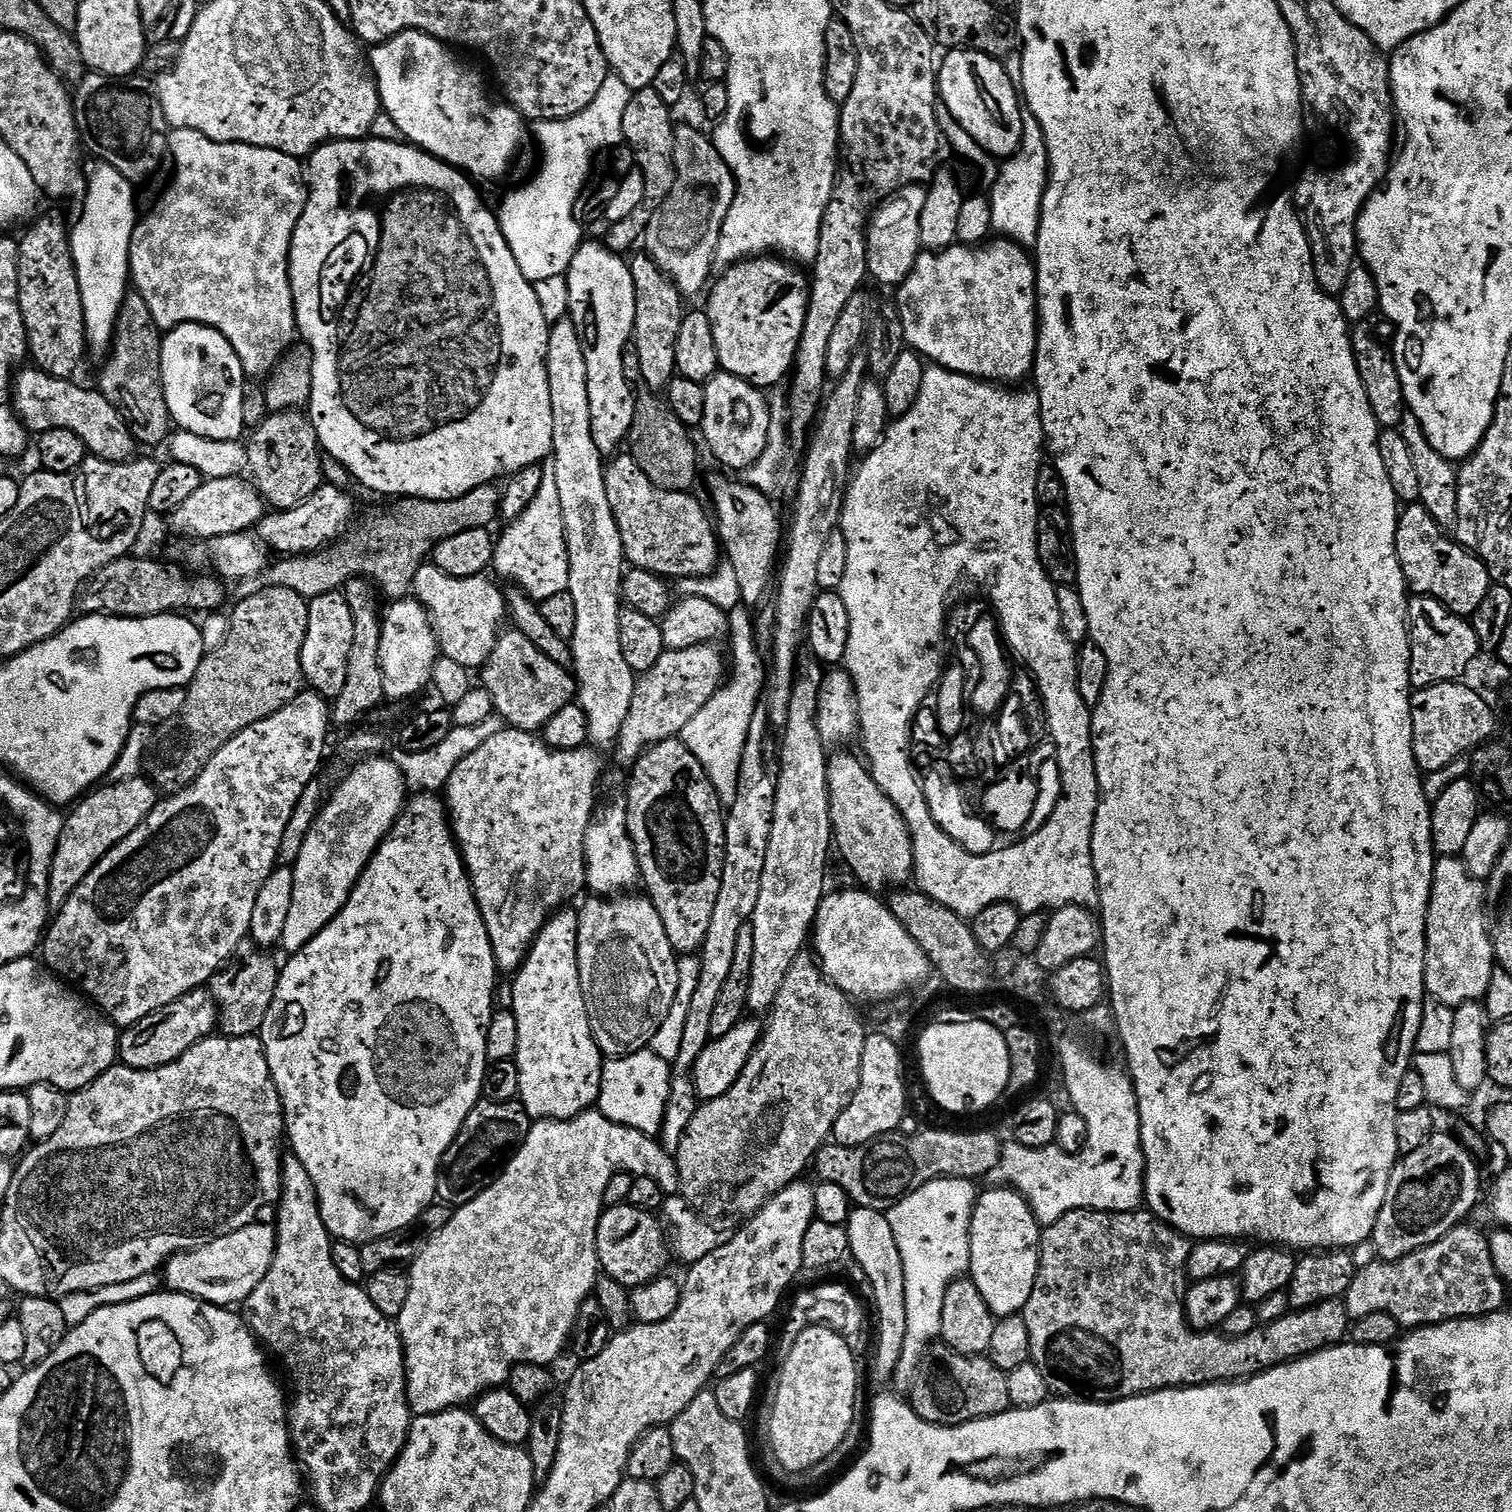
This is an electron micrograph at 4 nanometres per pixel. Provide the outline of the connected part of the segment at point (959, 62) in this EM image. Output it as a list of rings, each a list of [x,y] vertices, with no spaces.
[[[952,50],[940,55],[944,56],[935,57],[932,66],[935,107],[947,113],[959,131],[971,137],[986,156],[1001,156],[1010,146],[1014,131],[1014,92],[1009,77],[1007,80],[1000,69],[1001,61],[971,50]]]

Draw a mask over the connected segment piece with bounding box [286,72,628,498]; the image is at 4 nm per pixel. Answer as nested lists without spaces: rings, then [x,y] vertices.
[[[605,73],[592,99],[579,112],[564,119],[540,120],[531,125],[530,130],[533,130],[536,144],[544,156],[528,182],[512,191],[503,200],[500,210],[498,209],[501,239],[505,247],[508,246],[517,268],[528,282],[522,280],[518,287],[514,288],[518,280],[512,276],[508,281],[500,281],[499,288],[493,294],[484,281],[485,273],[482,271],[479,255],[463,232],[458,214],[443,195],[435,192],[436,182],[444,180],[442,174],[448,174],[448,166],[395,138],[336,138],[315,145],[317,148],[310,156],[308,170],[306,168],[302,176],[300,209],[290,237],[289,256],[286,258],[290,290],[300,299],[291,305],[291,311],[294,314],[295,337],[308,352],[311,387],[313,384],[316,388],[328,388],[324,396],[329,400],[328,408],[332,413],[325,420],[315,421],[320,443],[329,453],[332,451],[331,455],[335,459],[347,465],[353,473],[356,471],[366,483],[373,484],[376,488],[385,488],[388,492],[407,494],[409,497],[452,498],[476,485],[490,484],[496,480],[495,476],[500,474],[509,476],[525,466],[541,463],[544,461],[542,459],[551,455],[553,416],[550,413],[546,366],[550,324],[542,312],[537,296],[533,294],[531,284],[552,276],[561,276],[566,270],[568,260],[575,251],[575,244],[584,231],[574,216],[574,200],[590,174],[594,154],[609,145],[610,137],[616,128],[616,120],[608,122],[607,118],[616,118],[618,110],[626,106],[624,102],[627,102],[627,88],[616,75]]]

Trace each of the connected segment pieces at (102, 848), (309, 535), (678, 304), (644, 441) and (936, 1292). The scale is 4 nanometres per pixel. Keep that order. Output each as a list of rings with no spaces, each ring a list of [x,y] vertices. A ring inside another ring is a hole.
[[[138,782],[112,786],[116,788],[94,797],[89,804],[84,804],[76,813],[71,813],[72,836],[68,836],[68,848],[64,848],[64,856],[68,856],[68,860],[94,860],[98,866],[104,864],[106,858],[118,850],[118,846],[126,843],[152,817],[153,789],[144,782],[134,783]]]
[[[322,484],[304,501],[264,518],[254,528],[255,537],[284,556],[317,552],[334,542],[353,521],[354,502],[346,492],[339,486]]]
[[[639,252],[634,258],[629,261],[631,270],[631,278],[634,280],[635,286],[635,322],[633,324],[633,339],[632,348],[636,350],[636,360],[638,368],[643,380],[646,382],[645,387],[651,391],[661,391],[665,389],[672,381],[676,374],[674,366],[674,345],[675,331],[679,329],[681,322],[681,314],[684,309],[684,301],[677,285],[657,267],[655,261],[646,253]]]
[[[644,390],[637,395],[632,418],[626,425],[628,440],[632,443],[635,463],[664,492],[687,493],[700,470],[701,445],[697,437],[659,400],[659,395]]]
[[[964,1175],[940,1176],[930,1181],[925,1188],[917,1188],[907,1198],[901,1199],[891,1209],[890,1215],[894,1222],[894,1230],[898,1230],[898,1242],[902,1242],[902,1254],[906,1258],[906,1270],[910,1274],[910,1306],[912,1307],[912,1327],[932,1328],[946,1312],[946,1296],[944,1287],[948,1284],[948,1275],[959,1264],[967,1262],[974,1256],[972,1238],[972,1207],[976,1201],[978,1185],[975,1179]]]

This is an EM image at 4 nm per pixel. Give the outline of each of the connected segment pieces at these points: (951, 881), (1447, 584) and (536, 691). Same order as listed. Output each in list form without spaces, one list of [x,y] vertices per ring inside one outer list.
[[[1090,786],[1090,800],[1092,810],[1088,806],[1082,806],[1080,800],[1059,800],[1049,820],[1036,832],[1027,833],[1026,838],[1012,845],[997,847],[984,855],[973,855],[965,849],[956,850],[950,846],[950,862],[936,864],[938,868],[928,868],[922,873],[924,880],[923,891],[927,895],[945,904],[961,914],[979,914],[990,902],[1002,898],[1014,898],[1021,900],[1025,906],[1032,904],[1044,904],[1047,900],[1064,900],[1060,902],[1092,902],[1097,899],[1098,884],[1094,879],[1093,864],[1093,826],[1097,814],[1098,799],[1094,796],[1094,790]]]
[[[1419,502],[1403,509],[1400,517],[1400,568],[1404,572],[1405,585],[1413,593],[1431,596],[1440,601],[1443,596],[1458,596],[1460,586],[1468,588],[1468,582],[1474,578],[1494,578],[1494,572],[1488,567],[1489,557],[1465,546],[1447,527],[1439,524],[1426,506]]]
[[[503,622],[494,633],[491,651],[478,669],[483,687],[492,693],[492,699],[513,716],[521,729],[537,730],[554,718],[556,712],[576,700],[576,683],[572,669],[535,646],[527,633],[513,622]]]

